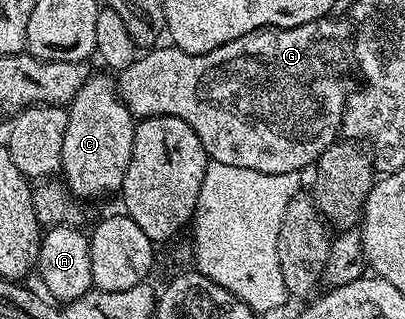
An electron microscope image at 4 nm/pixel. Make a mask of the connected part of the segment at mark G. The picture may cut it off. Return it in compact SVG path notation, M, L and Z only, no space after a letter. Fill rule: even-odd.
M334 19L313 20L304 26L292 26L291 28L257 28L255 32L244 34L232 42L224 42L224 46L216 46L216 50L208 50L204 54L188 54L173 46L167 46L167 48L155 46L143 51L138 60L132 62L132 66L125 68L117 77L116 83L120 89L120 99L134 113L135 117L171 116L188 122L188 126L192 126L192 130L196 130L207 157L216 162L224 162L224 166L244 166L248 170L260 170L260 174L301 173L302 168L309 169L314 166L320 156L336 143L340 136L342 116L346 113L348 99L346 79L350 76L350 68L352 72L354 37L349 19Z

